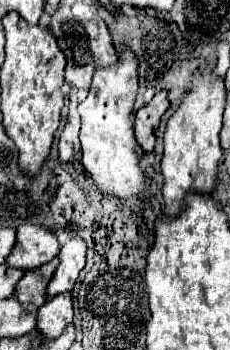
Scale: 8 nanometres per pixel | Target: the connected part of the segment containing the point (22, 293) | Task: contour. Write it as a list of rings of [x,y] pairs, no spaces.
[[[54,257],[48,265],[42,265],[40,273],[28,271],[16,285],[18,301],[42,307],[46,303],[46,287],[50,283],[56,267],[58,267],[58,257]]]

